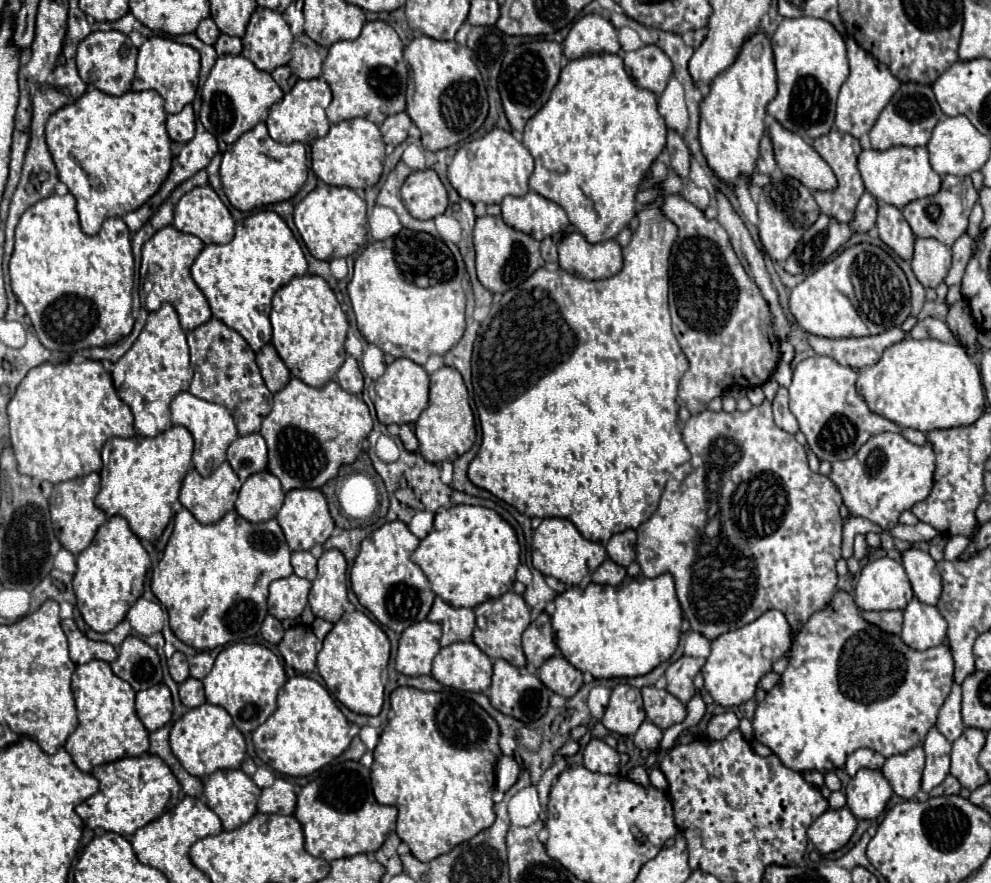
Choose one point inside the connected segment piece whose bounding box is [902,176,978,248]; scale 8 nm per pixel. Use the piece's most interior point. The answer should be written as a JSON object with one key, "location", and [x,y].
{"location":[944,216]}

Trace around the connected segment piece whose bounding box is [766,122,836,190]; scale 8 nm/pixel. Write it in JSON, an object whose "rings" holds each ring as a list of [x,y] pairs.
{"rings":[[[780,122],[768,126],[766,134],[772,140],[776,164],[786,176],[800,180],[810,190],[832,190],[836,186],[832,168],[798,134],[786,130]]]}

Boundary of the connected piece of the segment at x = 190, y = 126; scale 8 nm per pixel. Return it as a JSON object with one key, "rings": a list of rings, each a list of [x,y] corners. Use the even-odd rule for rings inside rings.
{"rings":[[[188,104],[182,112],[170,114],[166,118],[166,130],[168,130],[168,136],[178,144],[184,144],[184,142],[192,140],[192,136],[194,136],[194,112],[192,112],[192,106]]]}

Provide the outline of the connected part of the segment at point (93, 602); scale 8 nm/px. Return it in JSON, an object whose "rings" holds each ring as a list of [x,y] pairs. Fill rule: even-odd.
{"rings":[[[112,516],[106,524],[102,524],[94,542],[76,556],[74,594],[84,622],[94,632],[114,630],[124,620],[128,608],[142,596],[148,568],[150,556],[122,516]]]}

